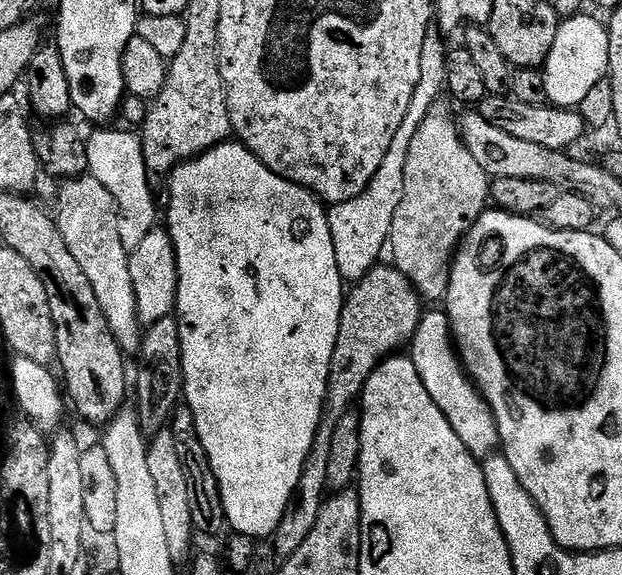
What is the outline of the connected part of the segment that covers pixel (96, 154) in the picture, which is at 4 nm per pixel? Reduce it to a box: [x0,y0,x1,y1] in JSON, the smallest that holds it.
[86,127,160,251]

